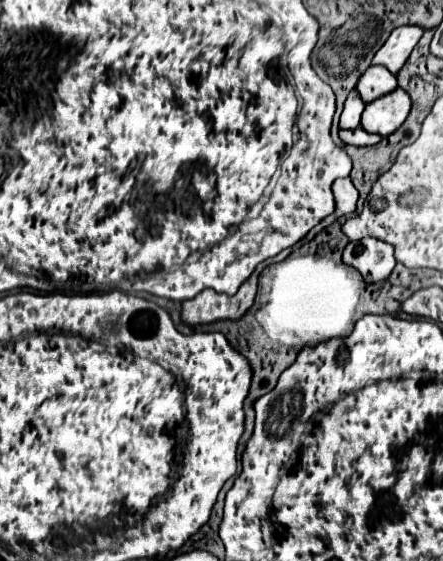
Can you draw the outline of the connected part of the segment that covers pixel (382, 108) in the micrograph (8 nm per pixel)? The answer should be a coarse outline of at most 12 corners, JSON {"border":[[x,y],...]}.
{"border":[[395,89],[367,103],[361,127],[395,133],[411,111],[411,97]]}

